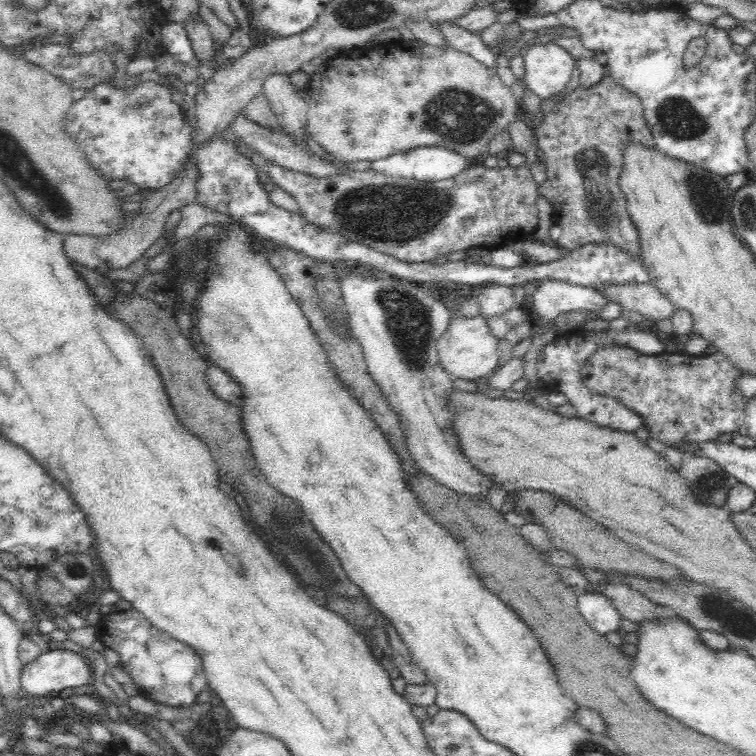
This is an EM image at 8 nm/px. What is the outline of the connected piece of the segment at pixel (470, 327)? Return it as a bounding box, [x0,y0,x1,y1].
[437,315,498,381]

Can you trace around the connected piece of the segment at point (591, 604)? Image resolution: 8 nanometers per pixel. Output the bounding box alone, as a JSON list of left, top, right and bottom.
[577,591,621,636]

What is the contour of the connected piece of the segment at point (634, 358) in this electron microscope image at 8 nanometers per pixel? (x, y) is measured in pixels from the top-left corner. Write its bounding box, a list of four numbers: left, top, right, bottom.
[579,345,746,450]

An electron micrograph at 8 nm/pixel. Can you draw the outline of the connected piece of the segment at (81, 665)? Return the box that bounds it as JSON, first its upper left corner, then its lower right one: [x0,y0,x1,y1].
[20,650,93,696]

